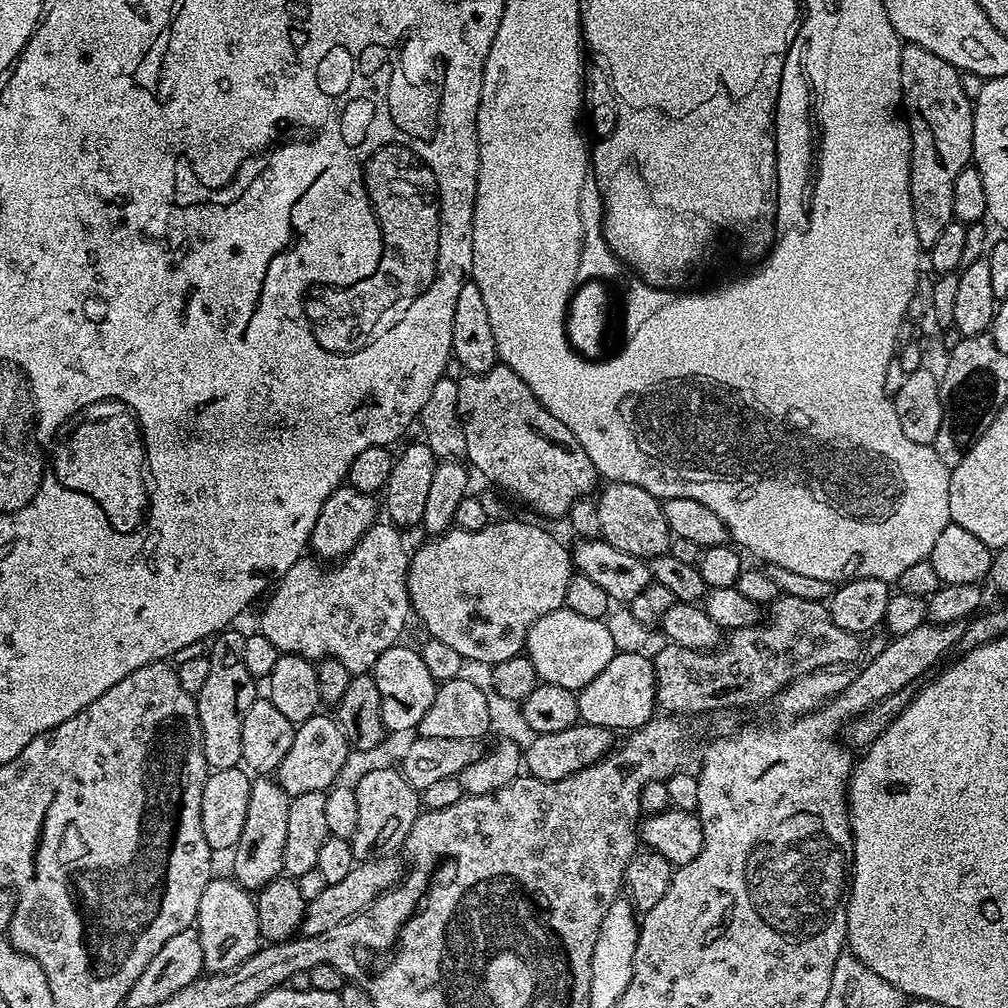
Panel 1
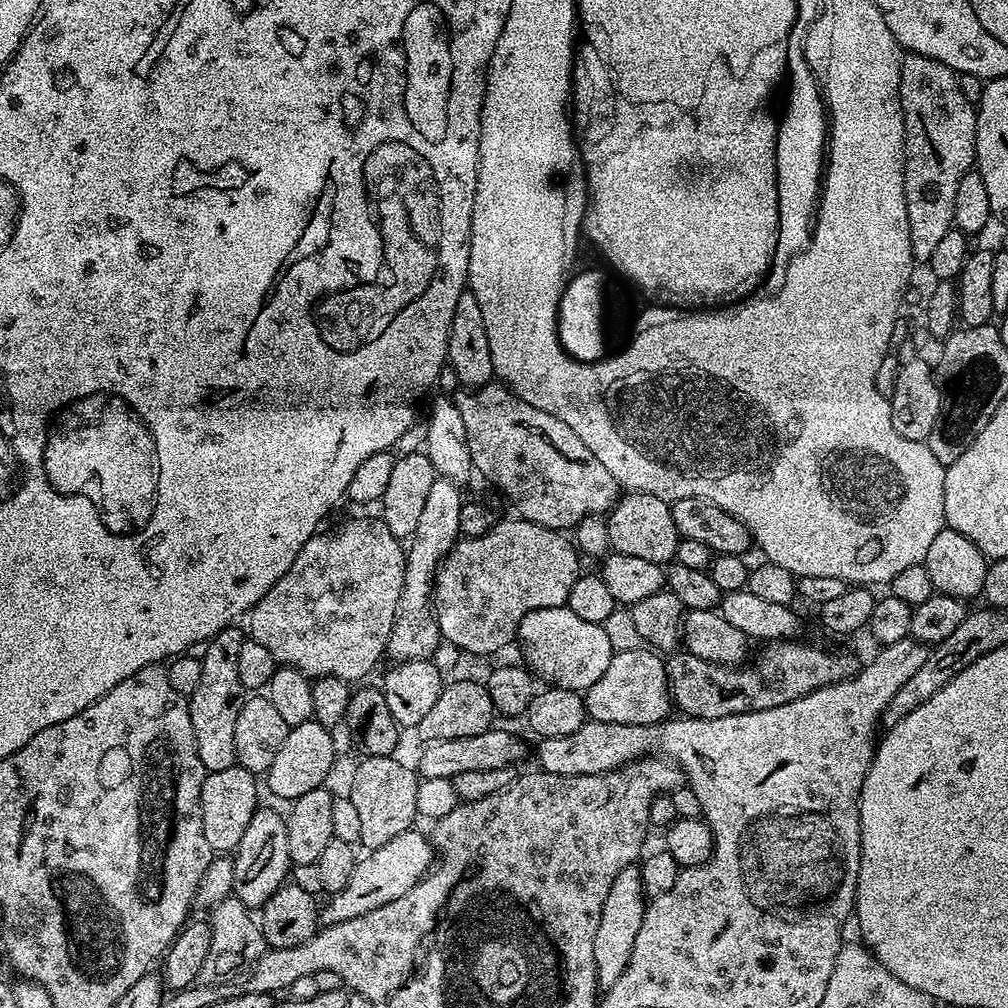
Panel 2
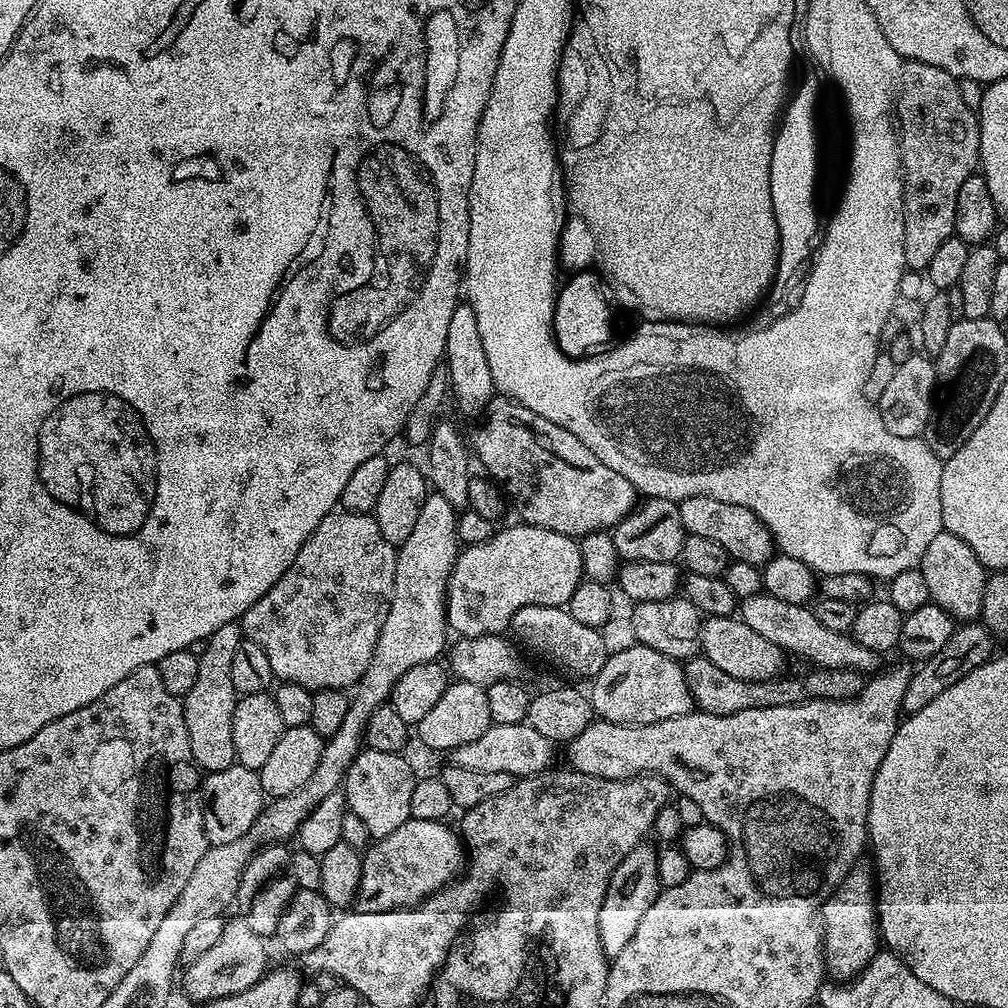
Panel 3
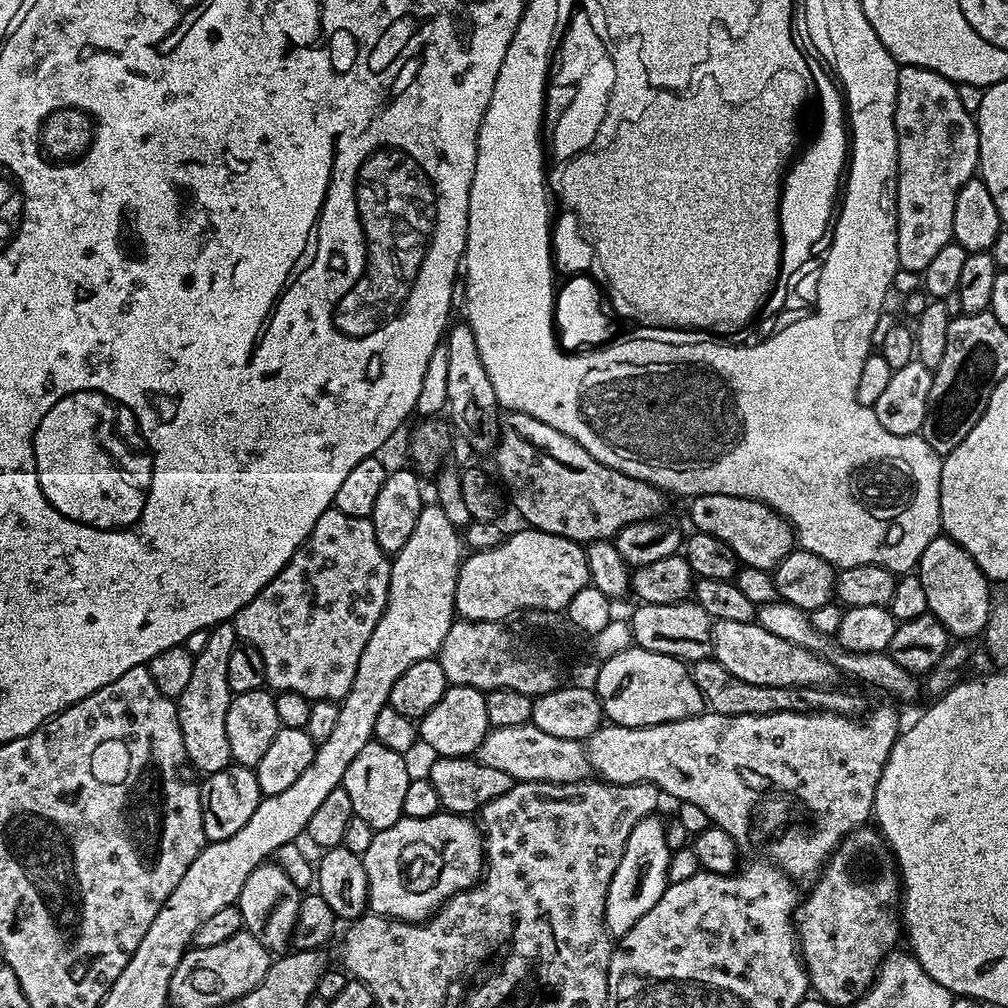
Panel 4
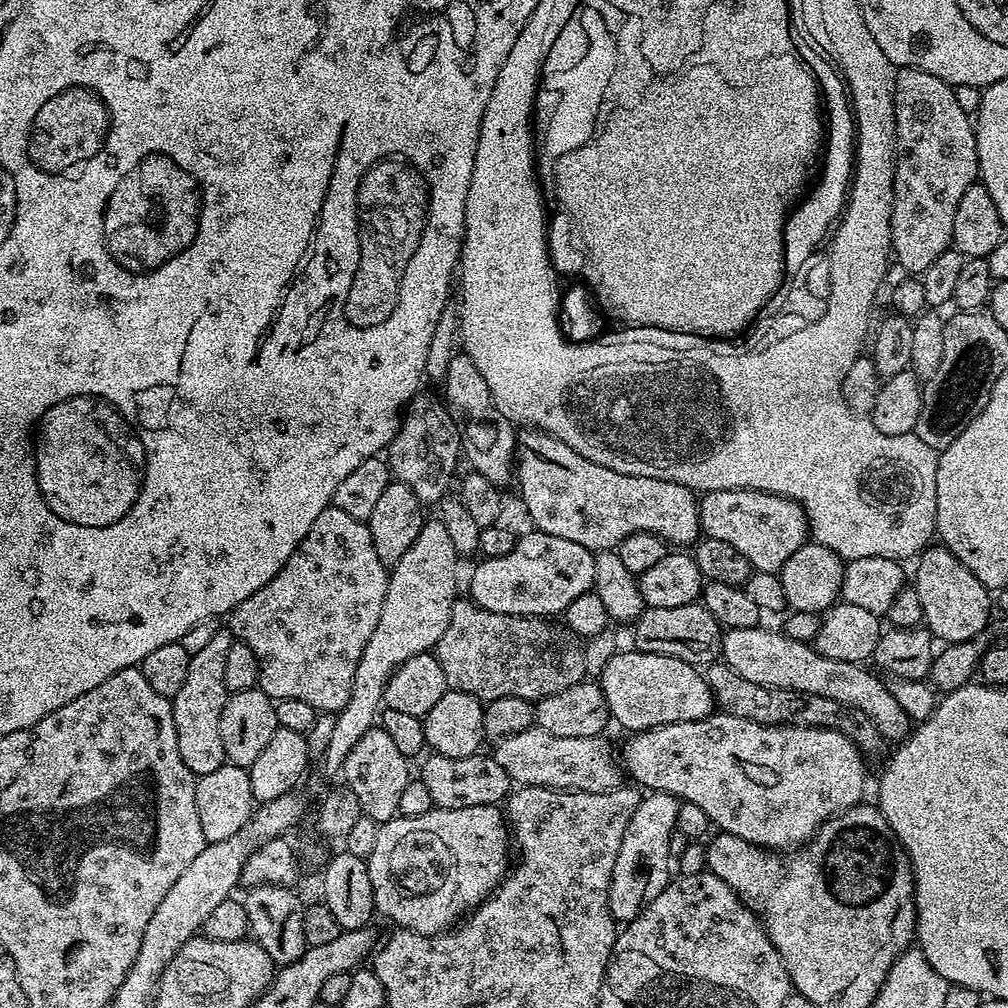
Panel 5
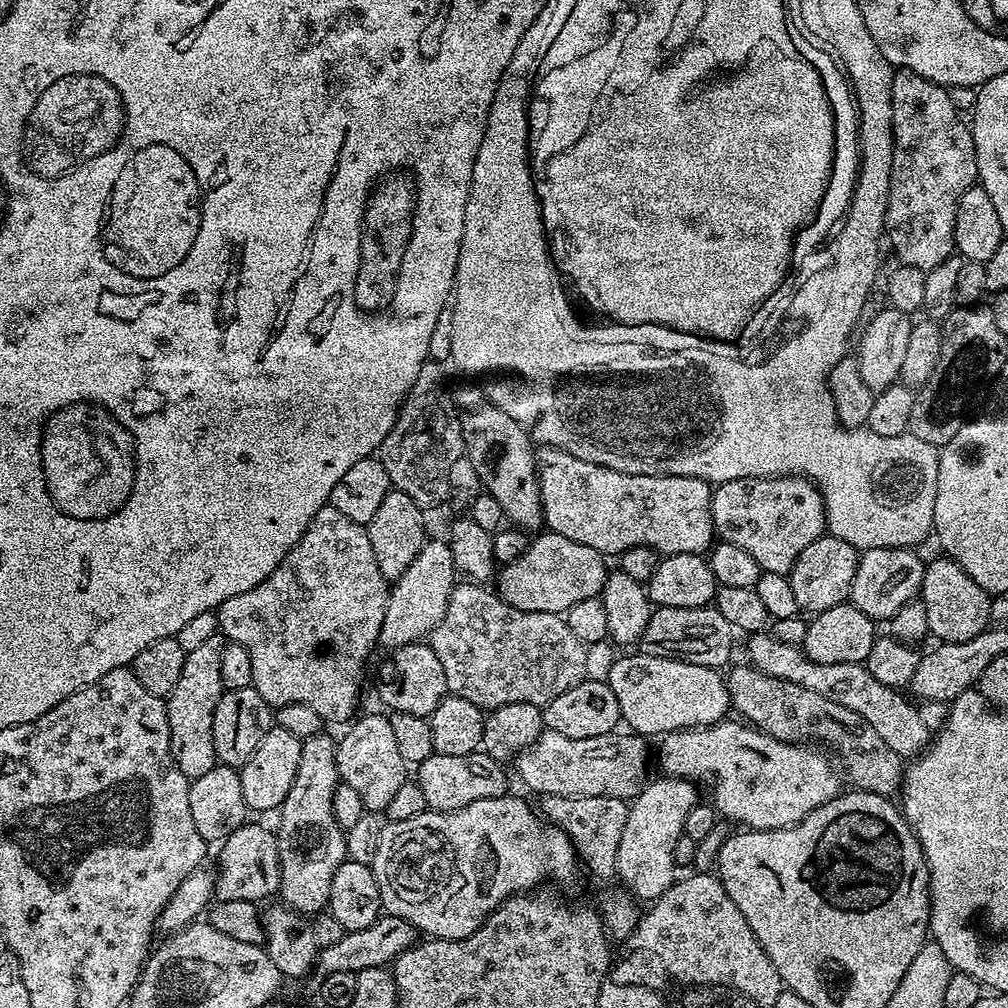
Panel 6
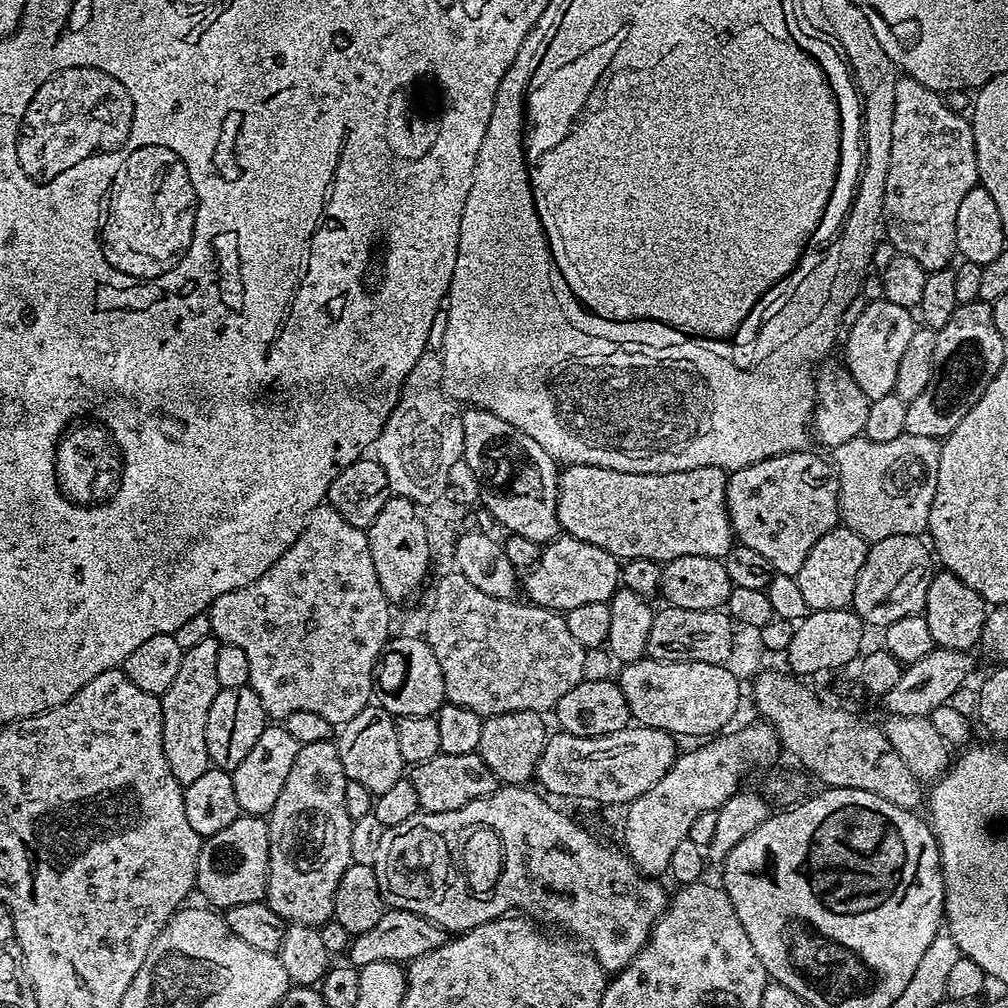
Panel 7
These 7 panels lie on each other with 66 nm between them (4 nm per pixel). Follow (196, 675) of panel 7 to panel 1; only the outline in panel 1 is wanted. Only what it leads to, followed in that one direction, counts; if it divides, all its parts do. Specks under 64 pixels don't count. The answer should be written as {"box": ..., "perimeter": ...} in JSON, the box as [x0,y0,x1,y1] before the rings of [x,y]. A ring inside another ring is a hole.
{"box":[195,630,258,770],"perimeter":[[[225,630],[211,641],[212,652],[207,653],[210,662],[210,675],[202,685],[202,690],[195,693],[196,709],[198,710],[198,722],[202,726],[202,754],[206,754],[206,762],[209,769],[226,770],[237,767],[242,761],[242,724],[246,718],[246,712],[258,699],[256,692],[257,677],[246,670],[246,662],[242,662],[242,650],[246,646],[245,633],[232,632],[236,630]]]}

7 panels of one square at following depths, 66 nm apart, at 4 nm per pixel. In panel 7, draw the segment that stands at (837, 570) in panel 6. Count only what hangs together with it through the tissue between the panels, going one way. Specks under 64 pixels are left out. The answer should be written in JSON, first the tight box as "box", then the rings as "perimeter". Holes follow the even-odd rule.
{"box":[795,526,869,611],"perimeter":[[[843,526],[832,528],[822,534],[818,542],[814,542],[814,550],[806,554],[806,562],[802,562],[802,570],[798,570],[795,577],[802,590],[802,599],[811,611],[838,610],[851,605],[854,586],[858,582],[858,574],[862,574],[869,547],[869,541],[863,540],[857,532]]]}

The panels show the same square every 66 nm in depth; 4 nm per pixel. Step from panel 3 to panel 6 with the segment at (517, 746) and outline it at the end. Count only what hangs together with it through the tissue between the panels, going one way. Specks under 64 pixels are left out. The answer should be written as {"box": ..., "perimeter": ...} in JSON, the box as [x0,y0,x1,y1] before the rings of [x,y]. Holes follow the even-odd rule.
{"box":[514,732,649,801],"perimeter":[[[541,732],[540,737],[530,747],[524,749],[514,761],[520,780],[532,792],[544,796],[609,796],[631,801],[644,789],[648,776],[649,741],[639,734],[620,736],[599,736],[598,738],[566,738],[566,734]]]}

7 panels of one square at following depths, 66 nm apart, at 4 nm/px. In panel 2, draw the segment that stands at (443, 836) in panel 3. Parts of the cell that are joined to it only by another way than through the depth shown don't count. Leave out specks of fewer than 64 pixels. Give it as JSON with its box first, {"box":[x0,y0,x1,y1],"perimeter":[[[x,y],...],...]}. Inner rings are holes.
{"box":[320,831,434,926],"perimeter":[[[416,831],[398,834],[398,838],[390,838],[386,846],[378,846],[364,854],[368,856],[361,855],[354,866],[354,874],[350,874],[350,882],[346,882],[342,890],[331,893],[327,897],[328,905],[320,908],[320,924],[327,926],[358,918],[370,910],[378,910],[378,906],[394,902],[394,898],[402,898],[406,890],[415,886],[434,863],[434,849],[429,837]]]}

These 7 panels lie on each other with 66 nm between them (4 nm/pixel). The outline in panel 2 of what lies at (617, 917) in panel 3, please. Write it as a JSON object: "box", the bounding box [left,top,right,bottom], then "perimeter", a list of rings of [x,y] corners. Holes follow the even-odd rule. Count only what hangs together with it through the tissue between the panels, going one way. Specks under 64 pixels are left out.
{"box":[594,867,646,990],"perimeter":[[[639,867],[623,868],[614,878],[610,886],[610,894],[606,894],[606,902],[602,906],[602,918],[598,922],[598,930],[594,938],[594,962],[598,974],[598,985],[607,990],[622,978],[622,970],[630,962],[630,954],[634,950],[634,938],[638,938],[638,930],[642,926],[646,897]]]}

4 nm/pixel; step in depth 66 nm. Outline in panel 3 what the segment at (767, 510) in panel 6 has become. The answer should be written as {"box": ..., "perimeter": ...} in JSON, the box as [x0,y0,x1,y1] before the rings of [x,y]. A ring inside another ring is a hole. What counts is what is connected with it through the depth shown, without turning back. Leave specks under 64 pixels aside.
{"box":[679,496,774,566],"perimeter":[[[686,496],[679,501],[682,526],[690,535],[701,535],[718,542],[732,560],[763,566],[772,559],[774,545],[770,530],[744,506],[730,506],[730,502],[718,502],[716,496]]]}

